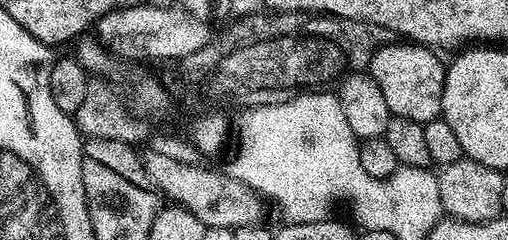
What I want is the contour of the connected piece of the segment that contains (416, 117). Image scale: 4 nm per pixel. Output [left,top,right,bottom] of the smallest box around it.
[369,41,447,123]

